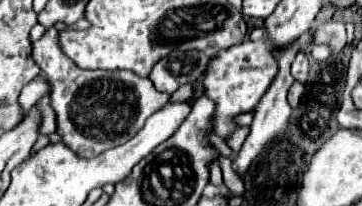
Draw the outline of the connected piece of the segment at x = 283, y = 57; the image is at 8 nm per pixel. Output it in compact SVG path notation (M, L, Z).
M294 41L294 45L288 45L286 49L280 49L278 53L274 53L274 49L270 49L270 51L272 51L272 55L274 55L274 59L278 61L278 73L276 73L276 77L274 77L274 81L272 81L270 89L264 93L264 97L262 97L262 99L260 99L260 103L256 105L254 121L252 121L252 125L250 125L250 129L252 129L252 131L250 131L248 139L244 141L244 145L242 145L240 153L234 157L234 165L236 165L238 175L244 175L244 173L246 173L246 169L248 169L248 165L250 165L250 163L252 163L252 159L254 159L254 157L256 157L256 155L264 149L264 145L266 145L270 139L274 139L276 135L284 133L284 131L286 131L286 127L288 127L288 117L290 117L292 107L290 107L290 103L288 103L286 95L288 95L290 85L294 83L294 77L290 75L290 63L294 61L294 57L296 57L298 49L300 49L300 41Z

